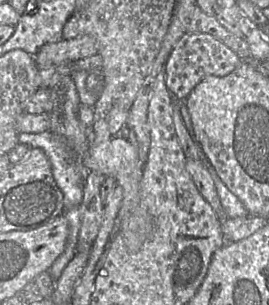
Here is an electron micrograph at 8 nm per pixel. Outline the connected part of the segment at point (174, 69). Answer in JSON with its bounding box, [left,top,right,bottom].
[164,33,242,101]

